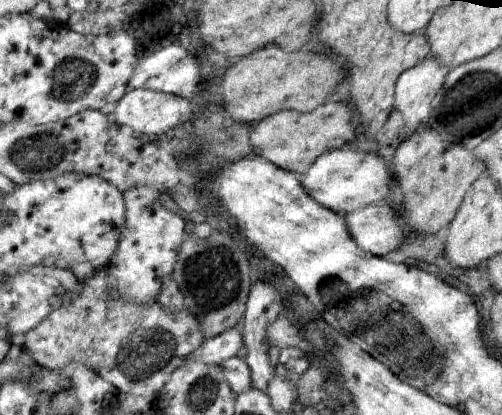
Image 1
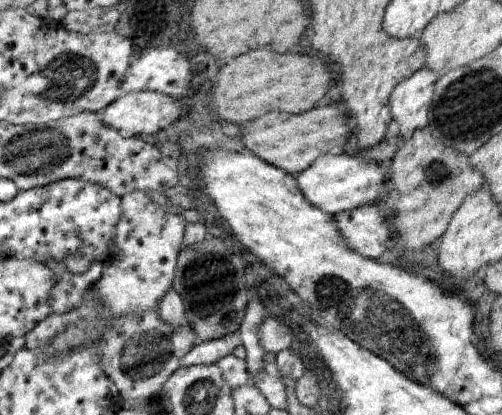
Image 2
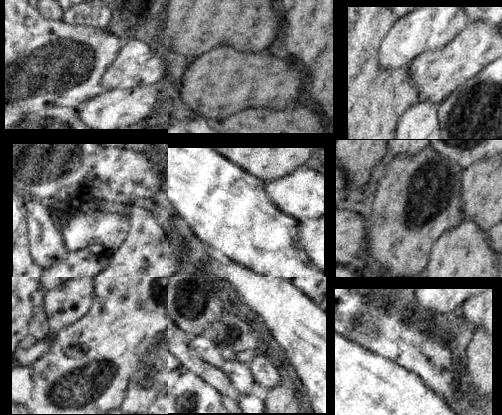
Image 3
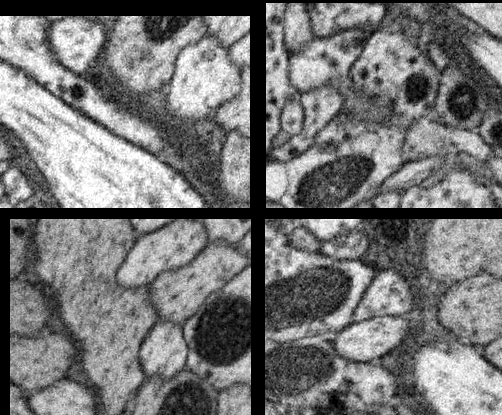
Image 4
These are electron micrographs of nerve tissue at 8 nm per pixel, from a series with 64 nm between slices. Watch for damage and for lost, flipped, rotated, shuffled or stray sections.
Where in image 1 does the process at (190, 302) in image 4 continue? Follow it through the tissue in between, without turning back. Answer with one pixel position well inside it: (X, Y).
(482, 22)

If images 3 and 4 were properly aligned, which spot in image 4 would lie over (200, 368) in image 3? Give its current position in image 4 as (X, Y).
(475, 166)

